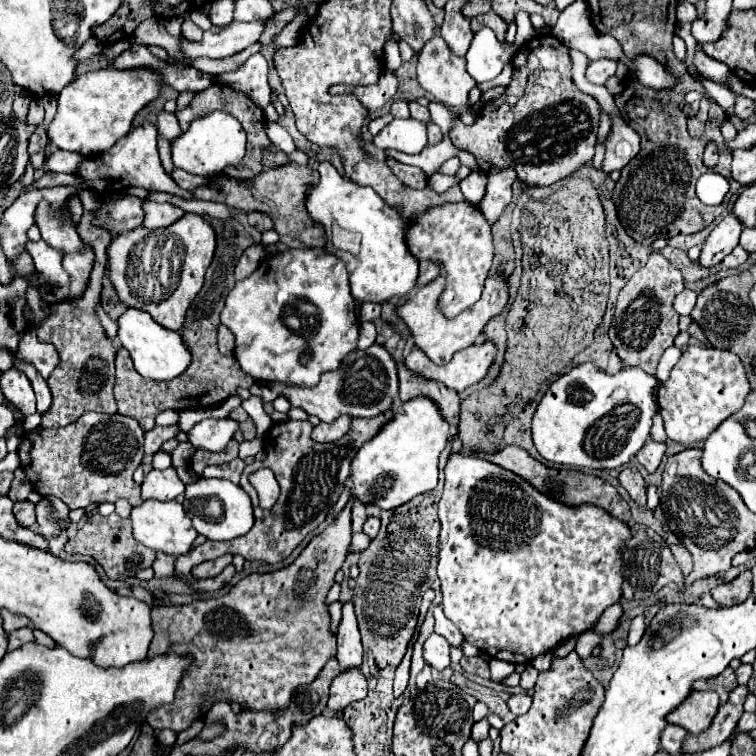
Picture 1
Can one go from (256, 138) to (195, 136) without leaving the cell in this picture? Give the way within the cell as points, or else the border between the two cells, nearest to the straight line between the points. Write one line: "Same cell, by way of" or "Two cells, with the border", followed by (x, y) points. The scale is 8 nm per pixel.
Two cells, with the border (235, 118), (241, 123), (241, 126), (243, 127), (243, 130), (246, 134), (246, 154), (243, 158)

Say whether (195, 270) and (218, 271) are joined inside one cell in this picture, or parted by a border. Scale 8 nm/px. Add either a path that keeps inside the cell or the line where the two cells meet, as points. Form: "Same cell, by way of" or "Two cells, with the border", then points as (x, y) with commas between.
Two cells, with the border (180, 331), (186, 318), (187, 310), (197, 297), (197, 294), (203, 289), (207, 270), (215, 255), (217, 239), (210, 219)

